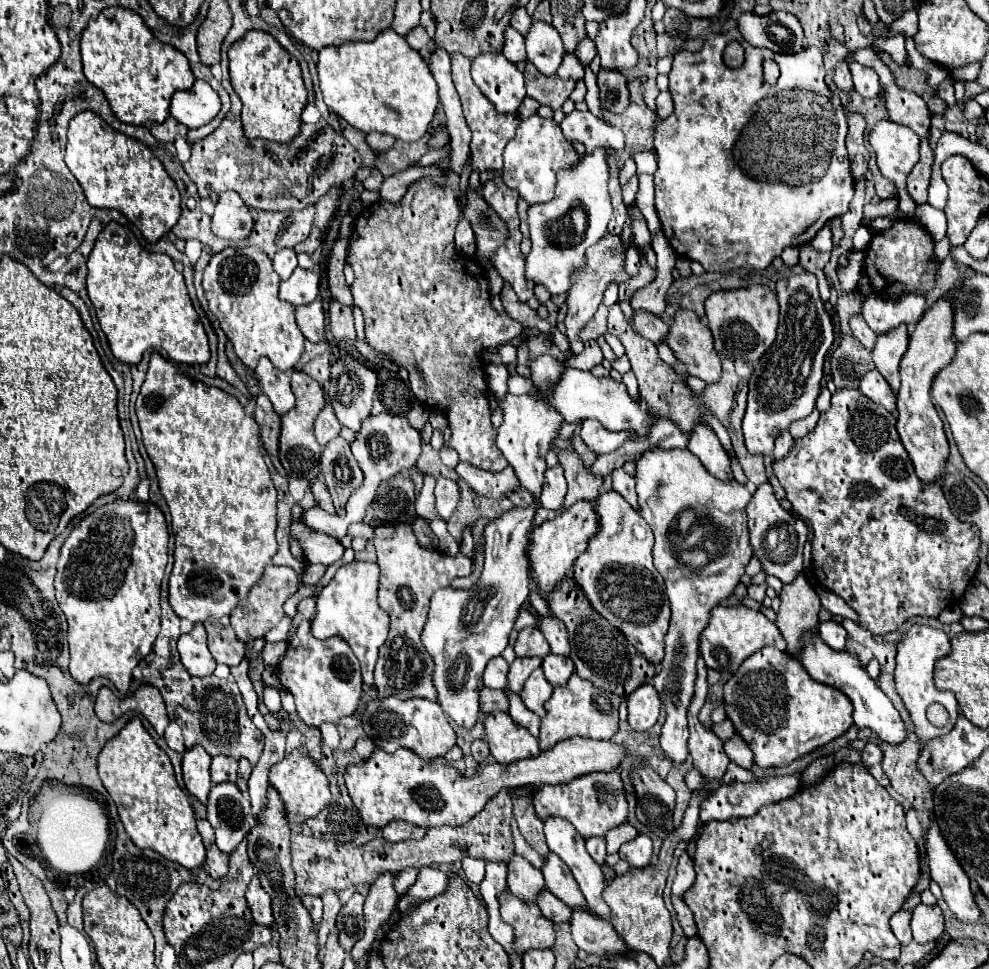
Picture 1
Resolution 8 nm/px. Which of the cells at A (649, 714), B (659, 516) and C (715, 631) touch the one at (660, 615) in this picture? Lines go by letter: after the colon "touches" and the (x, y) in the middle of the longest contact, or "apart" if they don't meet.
A: apart
B: touches (652, 553)
C: apart

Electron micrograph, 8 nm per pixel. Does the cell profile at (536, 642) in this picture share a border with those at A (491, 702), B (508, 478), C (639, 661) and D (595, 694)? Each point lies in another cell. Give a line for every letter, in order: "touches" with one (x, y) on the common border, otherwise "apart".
A: apart
B: apart
C: apart
D: apart

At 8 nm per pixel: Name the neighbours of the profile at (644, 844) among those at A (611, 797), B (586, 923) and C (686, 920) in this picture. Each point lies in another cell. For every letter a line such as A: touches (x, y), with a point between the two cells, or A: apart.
A: apart
B: apart
C: apart

